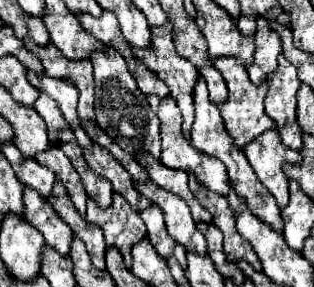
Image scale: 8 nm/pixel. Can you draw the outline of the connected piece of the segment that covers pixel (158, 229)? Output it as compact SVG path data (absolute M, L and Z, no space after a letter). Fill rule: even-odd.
M151 204L149 210L141 210L141 218L147 226L147 238L149 242L153 244L155 252L167 260L169 256L175 256L177 262L181 264L181 268L185 270L187 266L187 250L185 246L173 242L173 238L169 238L169 232L165 230L165 220L163 220L163 214L159 210L157 204Z

